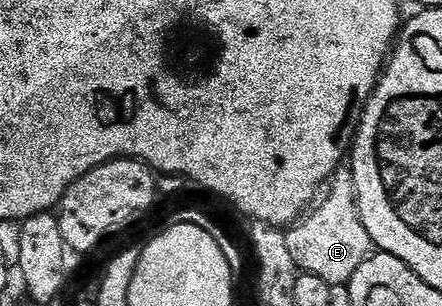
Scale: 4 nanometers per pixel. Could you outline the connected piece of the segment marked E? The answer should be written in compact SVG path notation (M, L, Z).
M352 166L338 167L333 172L328 187L325 200L323 195L312 210L302 214L297 222L285 231L285 240L287 249L291 249L291 261L295 261L298 272L323 277L323 281L335 286L340 283L348 284L355 269L359 269L359 265L363 265L363 261L374 254L375 248L357 212Z

